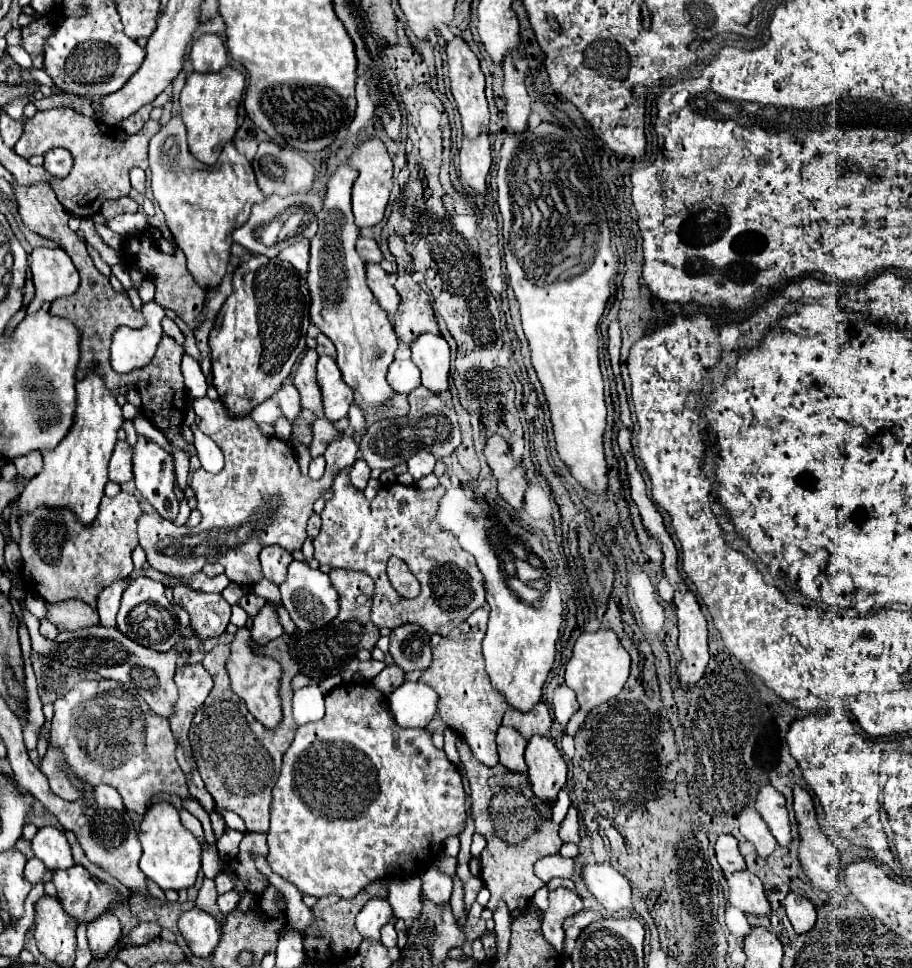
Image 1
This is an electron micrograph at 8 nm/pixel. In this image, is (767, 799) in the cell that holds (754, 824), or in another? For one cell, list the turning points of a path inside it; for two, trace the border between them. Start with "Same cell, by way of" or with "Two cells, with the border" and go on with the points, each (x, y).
Two cells, with the border (756, 809), (762, 816), (762, 819), (768, 824), (769, 830), (776, 838), (778, 847)

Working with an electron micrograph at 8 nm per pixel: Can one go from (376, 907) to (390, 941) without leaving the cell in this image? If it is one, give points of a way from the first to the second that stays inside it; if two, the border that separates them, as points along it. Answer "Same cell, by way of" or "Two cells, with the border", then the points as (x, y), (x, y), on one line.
Two cells, with the border (381, 940), (381, 928), (384, 927), (385, 924), (394, 921)

